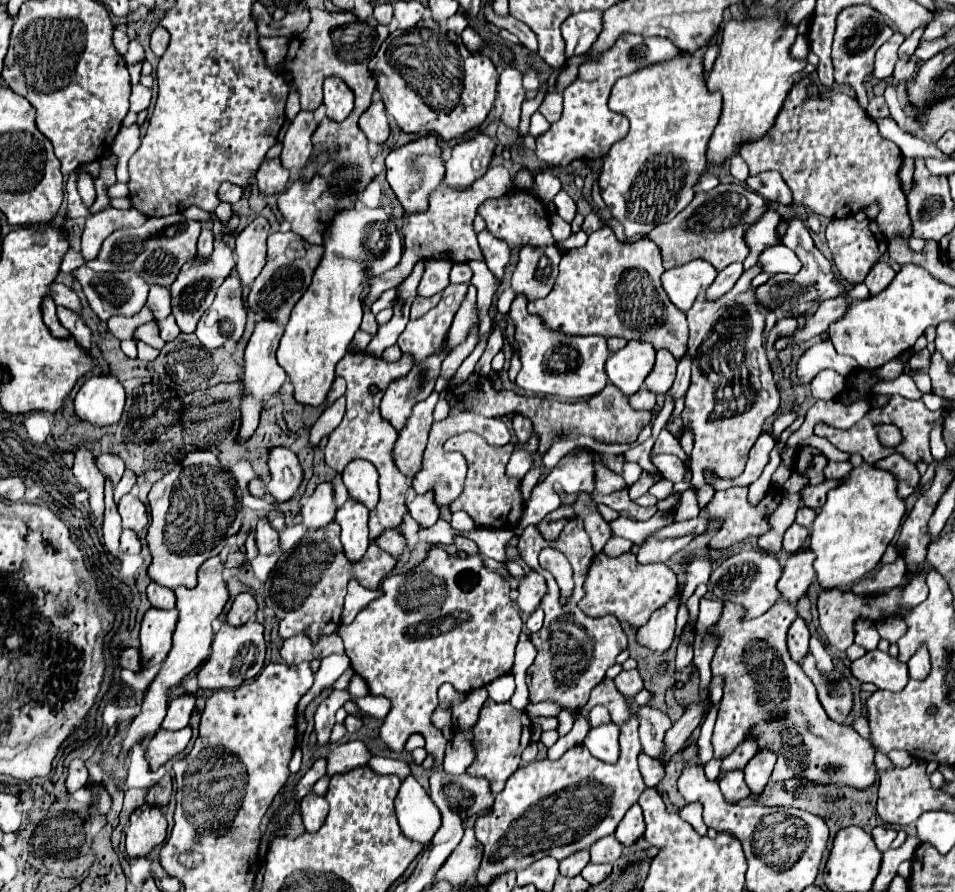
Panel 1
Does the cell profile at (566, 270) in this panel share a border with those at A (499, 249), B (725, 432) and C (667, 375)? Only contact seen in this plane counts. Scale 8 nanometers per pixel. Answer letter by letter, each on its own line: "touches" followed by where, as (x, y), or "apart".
A: apart
B: touches (687, 333)
C: touches (669, 352)

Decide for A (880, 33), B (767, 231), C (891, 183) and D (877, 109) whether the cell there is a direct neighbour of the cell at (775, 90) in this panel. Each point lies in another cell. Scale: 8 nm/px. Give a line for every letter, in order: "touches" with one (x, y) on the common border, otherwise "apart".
A: apart
B: apart
C: touches (774, 120)
D: apart

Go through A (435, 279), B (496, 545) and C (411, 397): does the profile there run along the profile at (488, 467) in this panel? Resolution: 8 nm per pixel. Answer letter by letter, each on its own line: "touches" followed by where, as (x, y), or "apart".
A: apart
B: touches (496, 527)
C: apart

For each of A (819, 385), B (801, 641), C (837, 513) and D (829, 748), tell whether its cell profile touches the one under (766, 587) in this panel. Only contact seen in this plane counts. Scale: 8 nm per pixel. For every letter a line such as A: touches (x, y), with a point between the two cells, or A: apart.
A: apart
B: apart
C: apart
D: touches (743, 608)

